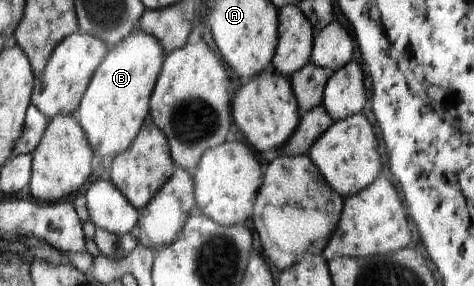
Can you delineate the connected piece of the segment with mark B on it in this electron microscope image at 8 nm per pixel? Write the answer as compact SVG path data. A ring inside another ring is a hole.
M135 26L121 43L108 48L108 50L104 60L94 71L90 84L81 98L78 110L73 114L86 133L96 159L101 159L102 156L116 156L131 147L140 128L149 120L149 102L166 55L161 44L152 35L142 33L138 26Z

